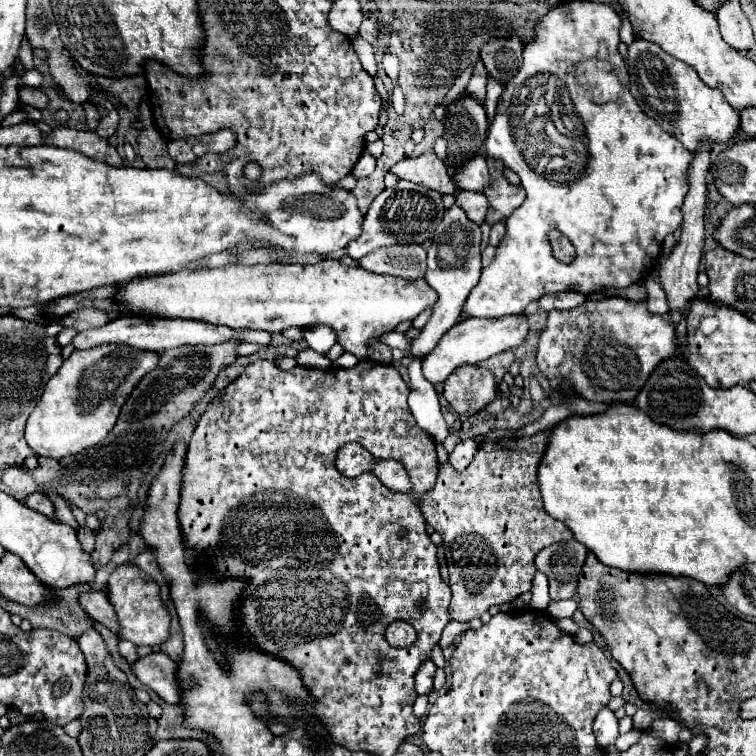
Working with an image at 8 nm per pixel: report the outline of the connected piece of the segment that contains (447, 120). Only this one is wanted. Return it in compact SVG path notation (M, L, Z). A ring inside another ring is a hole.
M464 93L460 99L446 107L444 117L444 141L448 143L446 149L446 163L450 169L462 167L472 157L480 155L488 135L488 117L484 103L476 97Z

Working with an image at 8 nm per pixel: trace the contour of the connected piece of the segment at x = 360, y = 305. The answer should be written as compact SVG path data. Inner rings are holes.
M324 259L316 265L288 265L288 263L268 263L268 265L224 265L218 269L182 269L176 273L160 277L144 277L116 287L114 303L124 307L128 315L148 315L156 319L192 319L210 325L226 325L232 329L262 329L270 333L282 333L290 327L312 329L326 325L336 333L338 343L360 361L368 359L370 341L390 333L398 323L416 319L426 307L436 303L436 291L420 281L404 281L400 277L370 273L360 267L340 265L336 259Z

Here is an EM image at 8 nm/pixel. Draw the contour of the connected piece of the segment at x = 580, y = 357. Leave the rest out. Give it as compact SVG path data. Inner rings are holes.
M608 297L604 303L582 303L568 311L548 311L546 327L538 335L538 355L536 365L542 377L550 383L550 387L564 395L564 383L568 383L570 391L582 395L588 401L608 403L608 399L616 399L622 403L632 403L640 389L644 387L652 369L672 355L674 345L674 325L664 319L664 315L650 313L646 299L630 301L624 297Z

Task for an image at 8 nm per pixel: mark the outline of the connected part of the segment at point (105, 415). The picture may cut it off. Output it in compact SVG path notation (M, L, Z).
M106 343L86 351L74 351L46 383L44 393L28 417L26 441L42 457L66 457L100 443L114 427L124 399L132 393L138 379L152 371L158 353L128 347L124 343Z

